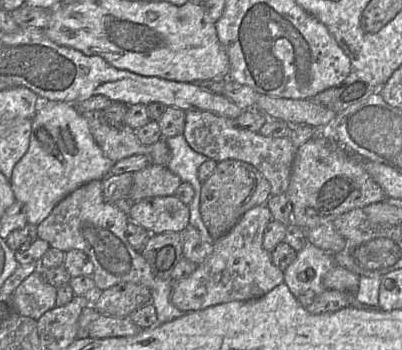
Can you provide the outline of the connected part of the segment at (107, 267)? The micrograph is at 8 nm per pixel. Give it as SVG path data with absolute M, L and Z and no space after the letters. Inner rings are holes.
M102 180L86 183L61 200L37 225L38 238L63 252L71 249L84 251L93 263L92 277L98 291L125 282L140 284L151 290L155 275L142 254L130 245L126 237L129 217L115 203L105 201L102 183Z

